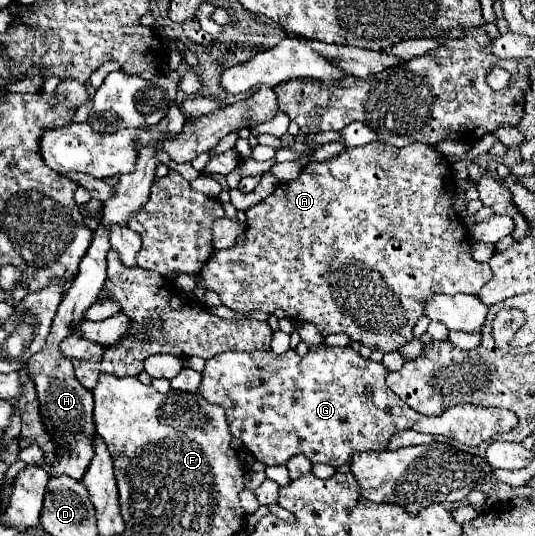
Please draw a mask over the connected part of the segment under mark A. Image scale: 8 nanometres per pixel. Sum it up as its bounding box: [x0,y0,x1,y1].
[201,142,493,352]

